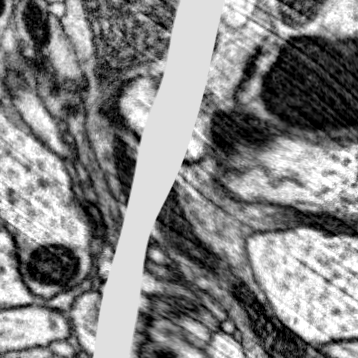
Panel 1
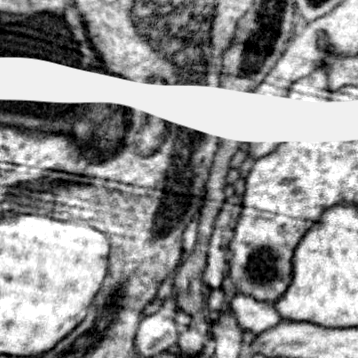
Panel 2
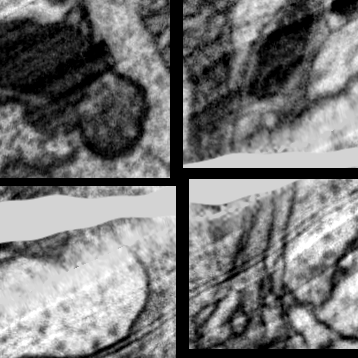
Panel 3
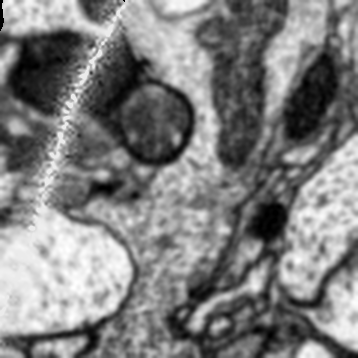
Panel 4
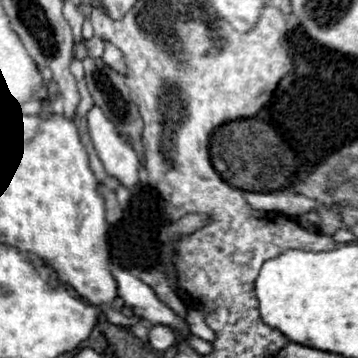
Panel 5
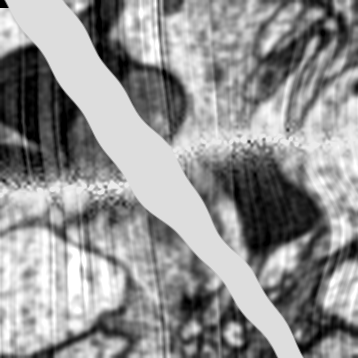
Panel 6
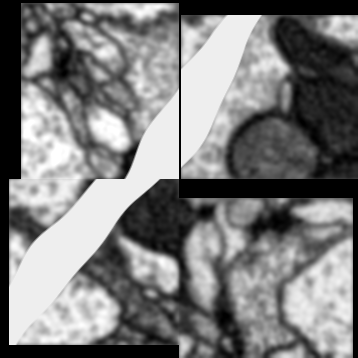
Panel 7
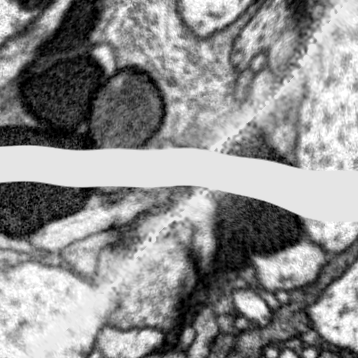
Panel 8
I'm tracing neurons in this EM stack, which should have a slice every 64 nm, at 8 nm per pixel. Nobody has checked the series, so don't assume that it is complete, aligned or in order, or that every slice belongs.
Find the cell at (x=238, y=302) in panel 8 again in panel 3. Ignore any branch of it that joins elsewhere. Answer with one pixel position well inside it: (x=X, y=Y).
(x=239, y=323)

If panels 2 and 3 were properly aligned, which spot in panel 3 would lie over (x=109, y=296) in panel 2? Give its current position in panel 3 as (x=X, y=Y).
(x=149, y=317)

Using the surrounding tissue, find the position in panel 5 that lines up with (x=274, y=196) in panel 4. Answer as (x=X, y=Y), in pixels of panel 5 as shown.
(x=129, y=217)

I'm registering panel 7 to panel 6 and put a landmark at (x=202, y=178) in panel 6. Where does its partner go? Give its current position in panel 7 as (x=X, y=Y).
(x=221, y=228)

